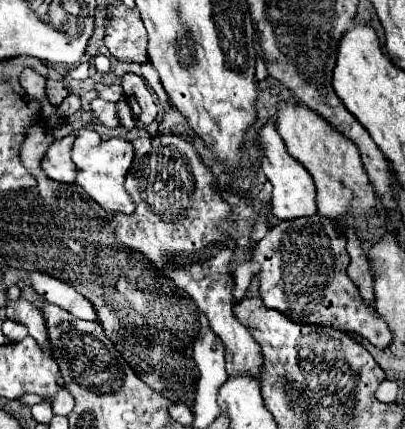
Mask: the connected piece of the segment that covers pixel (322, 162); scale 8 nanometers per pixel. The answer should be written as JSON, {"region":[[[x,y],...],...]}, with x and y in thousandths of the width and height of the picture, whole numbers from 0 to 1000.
{"region":[[[689,235],[684,240],[684,305],[699,319],[709,352],[743,375],[758,399],[768,403],[778,436],[783,436],[783,492],[798,506],[812,506],[832,515],[837,534],[847,538],[842,506],[857,497],[872,497],[877,506],[877,543],[896,562],[901,515],[916,515],[916,506],[931,501],[931,459],[921,436],[911,431],[911,413],[896,394],[886,347],[877,347],[877,333],[857,324],[847,310],[827,305],[817,287],[807,287],[793,268],[778,268],[758,245],[728,240],[728,235]]]}

